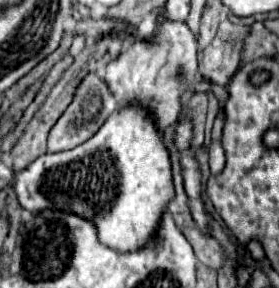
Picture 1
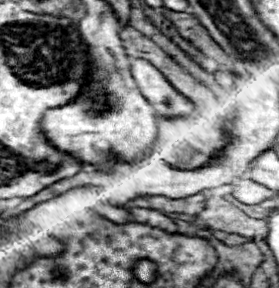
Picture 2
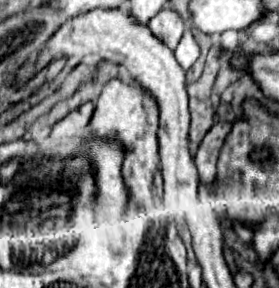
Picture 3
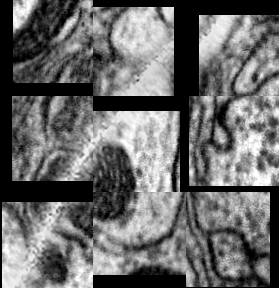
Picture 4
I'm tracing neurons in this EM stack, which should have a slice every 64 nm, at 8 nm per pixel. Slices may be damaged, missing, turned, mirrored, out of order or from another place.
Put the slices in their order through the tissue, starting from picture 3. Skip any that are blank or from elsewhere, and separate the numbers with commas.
3, 2, 1, 4

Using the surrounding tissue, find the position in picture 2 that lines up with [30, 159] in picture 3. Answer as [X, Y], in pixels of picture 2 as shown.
[113, 46]

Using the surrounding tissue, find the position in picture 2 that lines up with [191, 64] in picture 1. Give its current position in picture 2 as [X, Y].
[223, 195]

